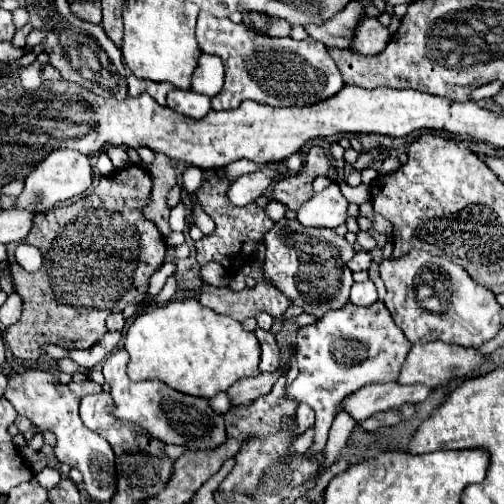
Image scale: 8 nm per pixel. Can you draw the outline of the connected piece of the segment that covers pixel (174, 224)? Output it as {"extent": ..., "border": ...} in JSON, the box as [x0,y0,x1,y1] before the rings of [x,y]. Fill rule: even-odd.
{"extent":[169,201,186,232],"border":[[[181,201],[176,207],[174,207],[171,210],[170,213],[169,222],[172,231],[182,232],[184,230],[186,225],[185,216],[186,216],[186,207]]]}

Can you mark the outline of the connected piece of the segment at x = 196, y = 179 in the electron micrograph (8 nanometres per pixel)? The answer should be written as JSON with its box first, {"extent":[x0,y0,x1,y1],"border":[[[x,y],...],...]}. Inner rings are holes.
{"extent":[182,166,204,194],"border":[[[188,166],[186,172],[182,174],[182,186],[184,186],[190,194],[194,194],[202,182],[204,182],[204,174],[202,174],[202,170],[196,168],[196,166]]]}

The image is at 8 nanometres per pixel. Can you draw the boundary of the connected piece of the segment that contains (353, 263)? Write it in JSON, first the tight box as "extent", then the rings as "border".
{"extent":[348,250,372,272],"border":[[[360,250],[360,252],[356,252],[354,258],[348,262],[348,268],[350,268],[352,272],[358,272],[358,270],[368,270],[370,264],[372,264],[372,256],[370,256],[370,252]]]}

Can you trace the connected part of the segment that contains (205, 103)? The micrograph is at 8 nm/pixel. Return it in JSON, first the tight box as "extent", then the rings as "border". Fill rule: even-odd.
{"extent":[168,88,212,120],"border":[[[174,88],[168,92],[168,108],[198,120],[198,118],[204,118],[212,110],[212,104],[210,104],[210,98],[204,94],[196,94],[194,90],[184,92],[184,90]]]}

